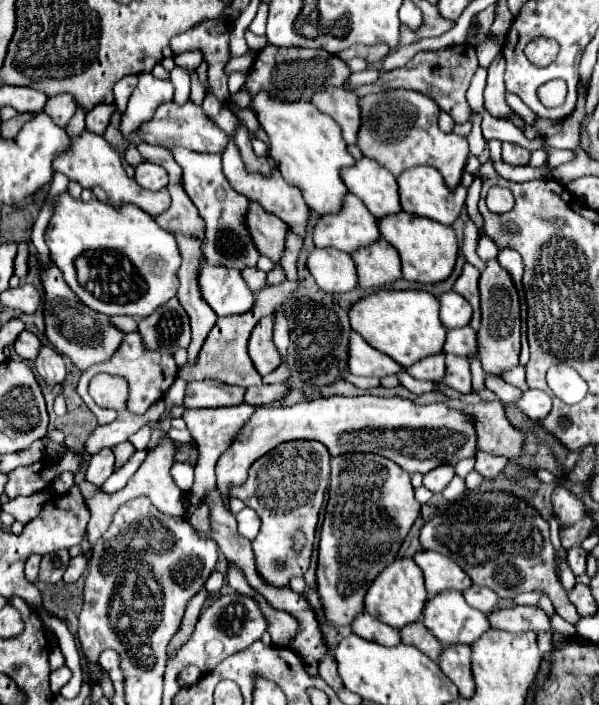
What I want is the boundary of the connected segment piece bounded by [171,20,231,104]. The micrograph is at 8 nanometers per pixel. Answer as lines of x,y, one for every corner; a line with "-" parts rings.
207,20
197,24
193,30
187,30
185,34
179,34
171,42
173,56
189,52
189,50
199,50
203,54
203,60
207,62
207,72
209,72
209,82
207,88
209,92
225,104
229,100
229,90
227,90
227,72
225,66
231,60
229,52
229,24
219,22
219,20

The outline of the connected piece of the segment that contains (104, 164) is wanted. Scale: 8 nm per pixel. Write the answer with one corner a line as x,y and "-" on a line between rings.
83,130
81,136
71,136
69,146
53,158
53,170
67,174
71,180
79,182
83,188
91,188
93,194
101,200
111,200
113,204
131,202
131,204
137,204
141,210
145,210
151,216
165,212
171,202
167,186
163,190
151,192
151,190
141,188
133,178
127,178
127,174
121,166
121,156
105,142
103,136
97,136
87,130

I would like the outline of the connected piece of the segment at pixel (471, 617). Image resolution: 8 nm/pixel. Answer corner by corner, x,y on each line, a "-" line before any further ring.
443,590
429,598
423,608
423,624
443,646
473,644
487,628
487,616
465,604
457,590

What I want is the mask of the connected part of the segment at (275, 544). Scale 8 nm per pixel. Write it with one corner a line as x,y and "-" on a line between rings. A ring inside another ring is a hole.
293,440
273,448
269,454
261,456
249,468
249,478
245,486
239,486
231,496
245,502
261,518
261,530
253,540
257,574
265,584
275,588
289,586
291,578
303,576
309,568
315,528
319,520
319,510
325,500
325,490
329,484
329,450
315,440
-
303,532
305,546
295,550
295,534
-
275,562
283,562
285,568
275,568

